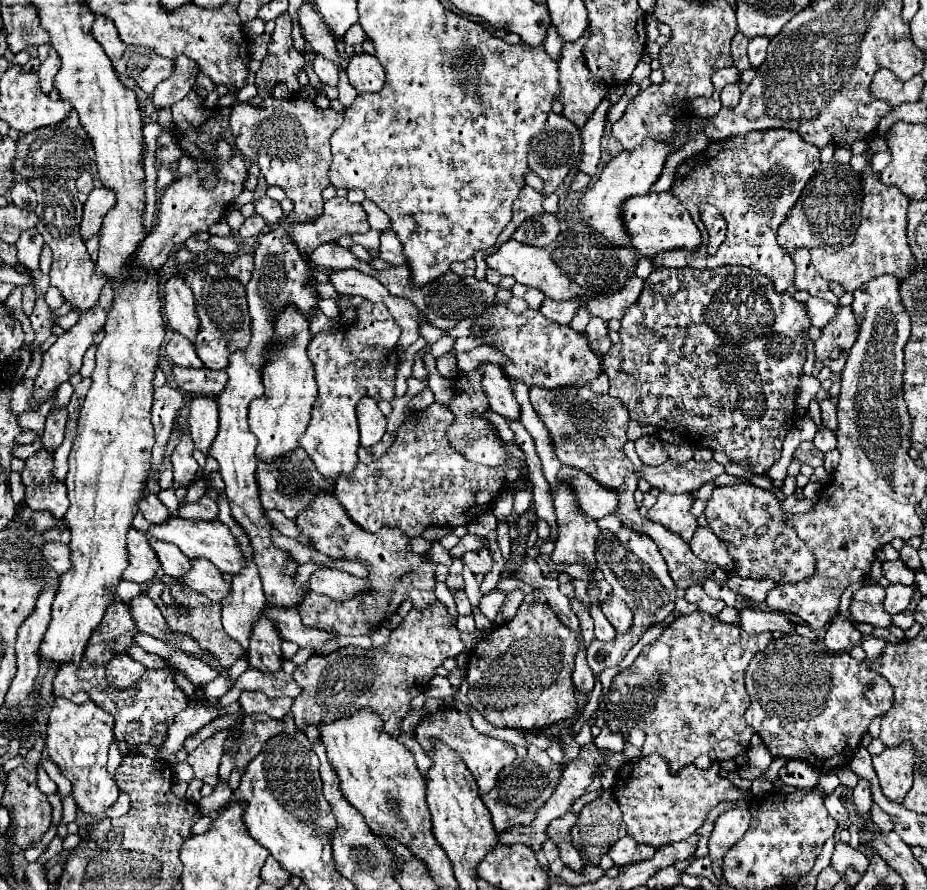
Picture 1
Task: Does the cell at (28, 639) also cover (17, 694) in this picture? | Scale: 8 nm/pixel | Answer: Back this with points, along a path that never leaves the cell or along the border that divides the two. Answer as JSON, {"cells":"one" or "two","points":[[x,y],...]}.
{"cells":"one","points":[[23,665]]}

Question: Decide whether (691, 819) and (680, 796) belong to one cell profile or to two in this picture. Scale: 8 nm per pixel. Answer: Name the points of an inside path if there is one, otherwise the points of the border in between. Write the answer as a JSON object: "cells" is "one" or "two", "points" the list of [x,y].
{"cells":"one","points":[[685,808]]}

